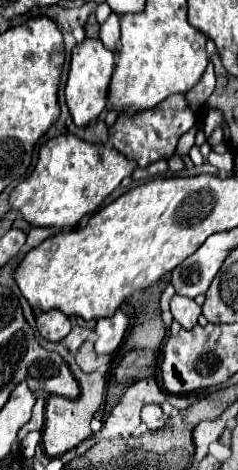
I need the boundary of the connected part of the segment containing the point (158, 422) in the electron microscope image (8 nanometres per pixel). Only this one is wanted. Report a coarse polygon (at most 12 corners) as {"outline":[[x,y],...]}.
{"outline":[[147,404],[141,420],[151,430],[163,428],[161,406]]}

